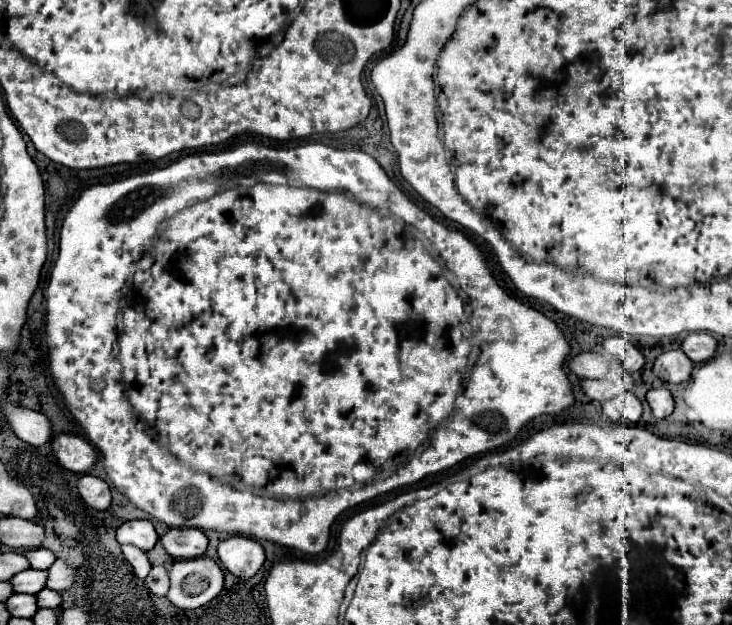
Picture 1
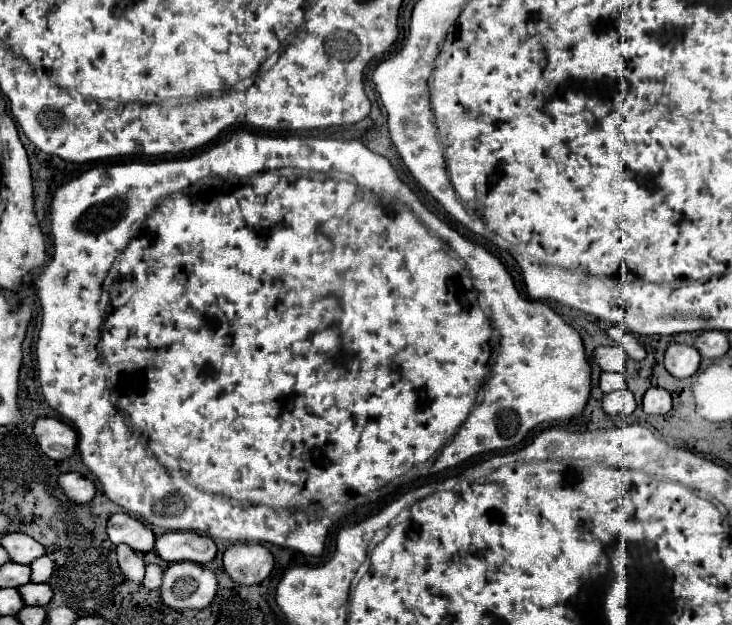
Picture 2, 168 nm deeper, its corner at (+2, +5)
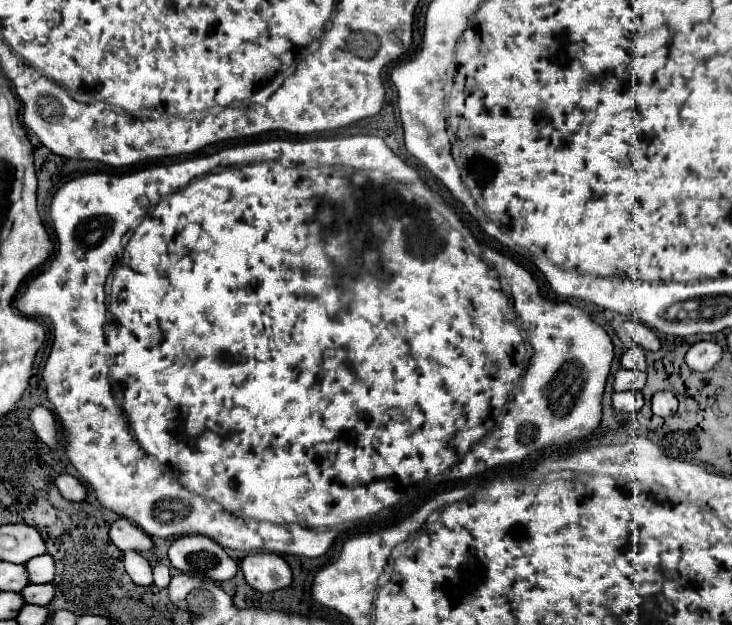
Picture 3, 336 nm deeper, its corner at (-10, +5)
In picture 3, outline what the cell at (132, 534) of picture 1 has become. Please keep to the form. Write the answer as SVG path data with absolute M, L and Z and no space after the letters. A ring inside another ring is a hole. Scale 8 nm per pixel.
M118 518L110 526L110 540L122 550L136 550L136 552L146 552L154 546L152 538L146 536L136 524L132 524L128 518Z

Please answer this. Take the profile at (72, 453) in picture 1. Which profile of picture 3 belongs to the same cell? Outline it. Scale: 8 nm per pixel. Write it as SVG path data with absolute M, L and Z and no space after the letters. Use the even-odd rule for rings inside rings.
M36 406L32 412L30 412L30 422L38 434L38 438L50 446L50 448L56 448L58 446L58 422L56 422L56 416L44 408L44 406Z

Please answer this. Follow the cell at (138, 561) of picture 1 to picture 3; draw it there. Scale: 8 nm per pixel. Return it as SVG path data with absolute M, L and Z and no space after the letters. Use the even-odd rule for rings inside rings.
M130 550L124 554L124 568L130 574L132 582L138 586L150 586L152 584L152 568L144 556Z

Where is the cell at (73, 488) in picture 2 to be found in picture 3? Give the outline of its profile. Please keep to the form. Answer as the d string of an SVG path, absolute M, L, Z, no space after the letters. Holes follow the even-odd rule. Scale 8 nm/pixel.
M60 474L60 476L54 480L54 484L56 484L56 488L60 490L60 494L62 494L64 498L68 498L68 500L72 500L72 502L82 502L82 500L86 500L88 490L86 490L86 486L84 486L78 478L74 478L74 476L70 476L70 474Z

